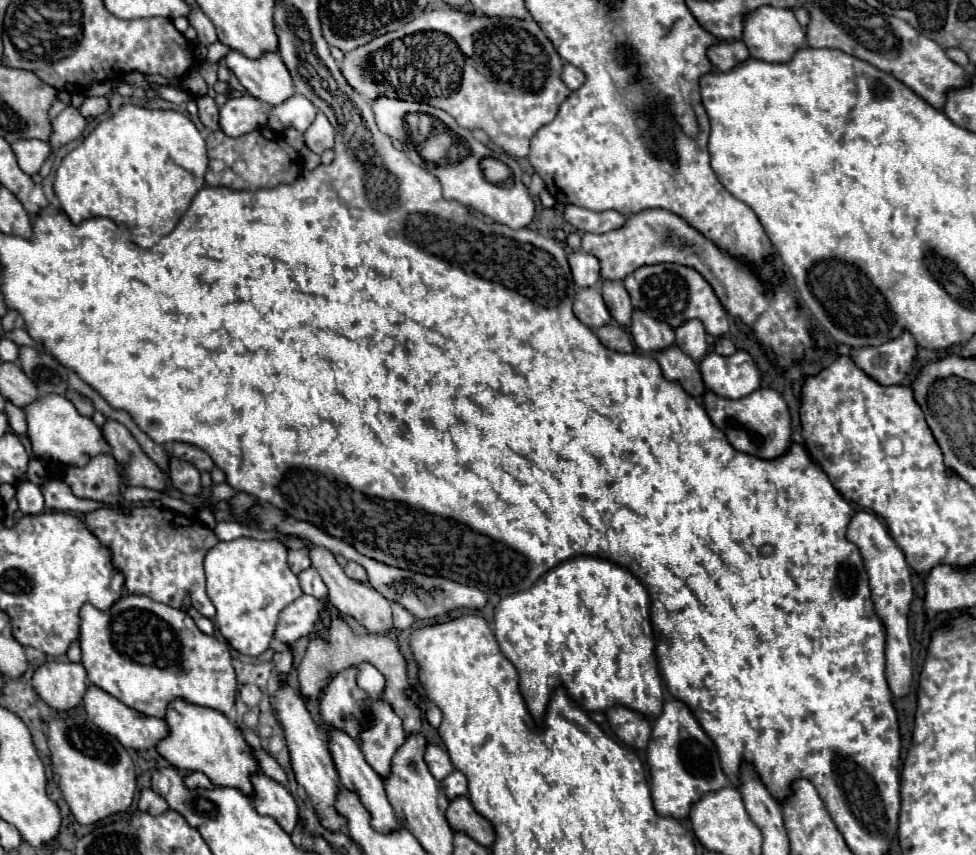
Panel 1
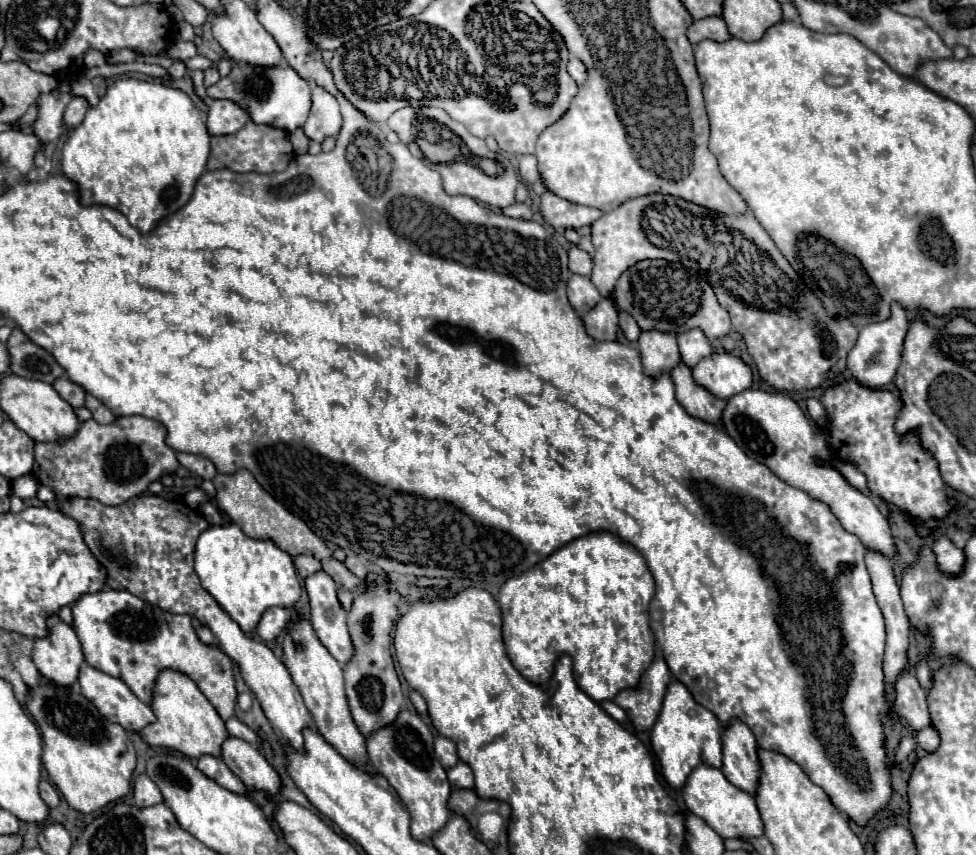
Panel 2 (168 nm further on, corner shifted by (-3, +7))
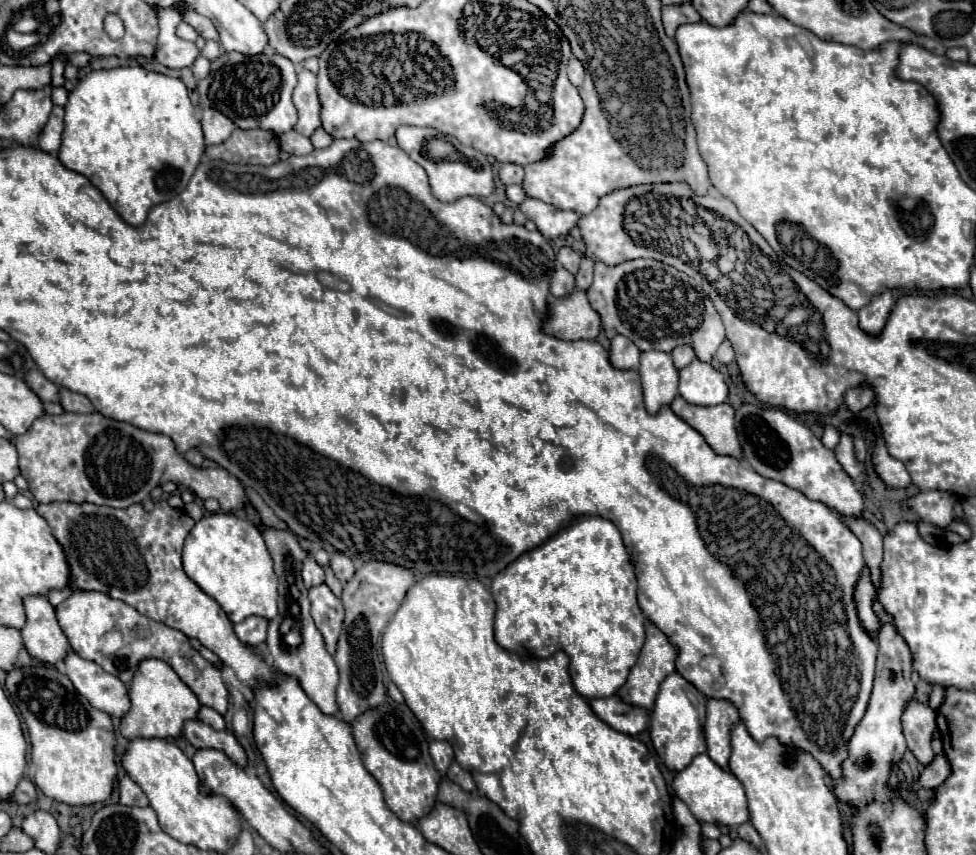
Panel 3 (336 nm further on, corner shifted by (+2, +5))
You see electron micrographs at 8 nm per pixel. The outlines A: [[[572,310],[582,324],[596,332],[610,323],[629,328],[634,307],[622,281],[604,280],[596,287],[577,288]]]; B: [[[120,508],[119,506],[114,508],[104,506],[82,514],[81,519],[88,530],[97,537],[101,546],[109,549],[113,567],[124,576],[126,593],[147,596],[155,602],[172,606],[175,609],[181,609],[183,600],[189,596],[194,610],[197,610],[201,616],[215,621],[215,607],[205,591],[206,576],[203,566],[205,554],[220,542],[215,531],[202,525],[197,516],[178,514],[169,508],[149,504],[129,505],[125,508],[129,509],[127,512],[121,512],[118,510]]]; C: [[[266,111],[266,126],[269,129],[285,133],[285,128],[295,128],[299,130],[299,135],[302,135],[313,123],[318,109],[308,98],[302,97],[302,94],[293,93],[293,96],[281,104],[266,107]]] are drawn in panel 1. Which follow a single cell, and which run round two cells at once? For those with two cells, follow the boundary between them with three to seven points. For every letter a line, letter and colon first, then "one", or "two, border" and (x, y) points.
A: two, border (599, 286), (600, 296), (614, 322)
B: one
C: one

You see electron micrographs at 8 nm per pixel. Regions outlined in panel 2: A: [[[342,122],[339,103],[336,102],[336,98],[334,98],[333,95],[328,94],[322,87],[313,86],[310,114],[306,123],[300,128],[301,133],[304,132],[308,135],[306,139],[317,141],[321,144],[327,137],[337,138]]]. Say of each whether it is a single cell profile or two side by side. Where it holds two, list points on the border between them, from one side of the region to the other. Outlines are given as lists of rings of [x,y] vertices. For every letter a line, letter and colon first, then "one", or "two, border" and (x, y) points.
A: one

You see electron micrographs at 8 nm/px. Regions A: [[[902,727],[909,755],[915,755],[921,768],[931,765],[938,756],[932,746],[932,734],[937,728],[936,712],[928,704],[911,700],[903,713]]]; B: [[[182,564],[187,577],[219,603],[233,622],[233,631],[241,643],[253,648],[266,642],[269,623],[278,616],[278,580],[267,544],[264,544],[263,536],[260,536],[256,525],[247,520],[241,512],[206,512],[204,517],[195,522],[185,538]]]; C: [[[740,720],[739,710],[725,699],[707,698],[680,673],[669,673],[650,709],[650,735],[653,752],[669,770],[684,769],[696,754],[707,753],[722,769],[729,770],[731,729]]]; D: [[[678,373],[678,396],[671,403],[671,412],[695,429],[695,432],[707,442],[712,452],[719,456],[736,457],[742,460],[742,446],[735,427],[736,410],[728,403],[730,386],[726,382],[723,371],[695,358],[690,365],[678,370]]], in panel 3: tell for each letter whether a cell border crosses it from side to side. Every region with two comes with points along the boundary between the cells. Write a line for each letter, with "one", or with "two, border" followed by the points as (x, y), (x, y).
A: one
B: two, border (269, 621), (263, 616), (251, 615), (234, 624)
C: two, border (708, 698), (706, 700), (703, 721), (706, 751)
D: two, border (678, 396), (692, 404), (702, 406), (727, 402)

